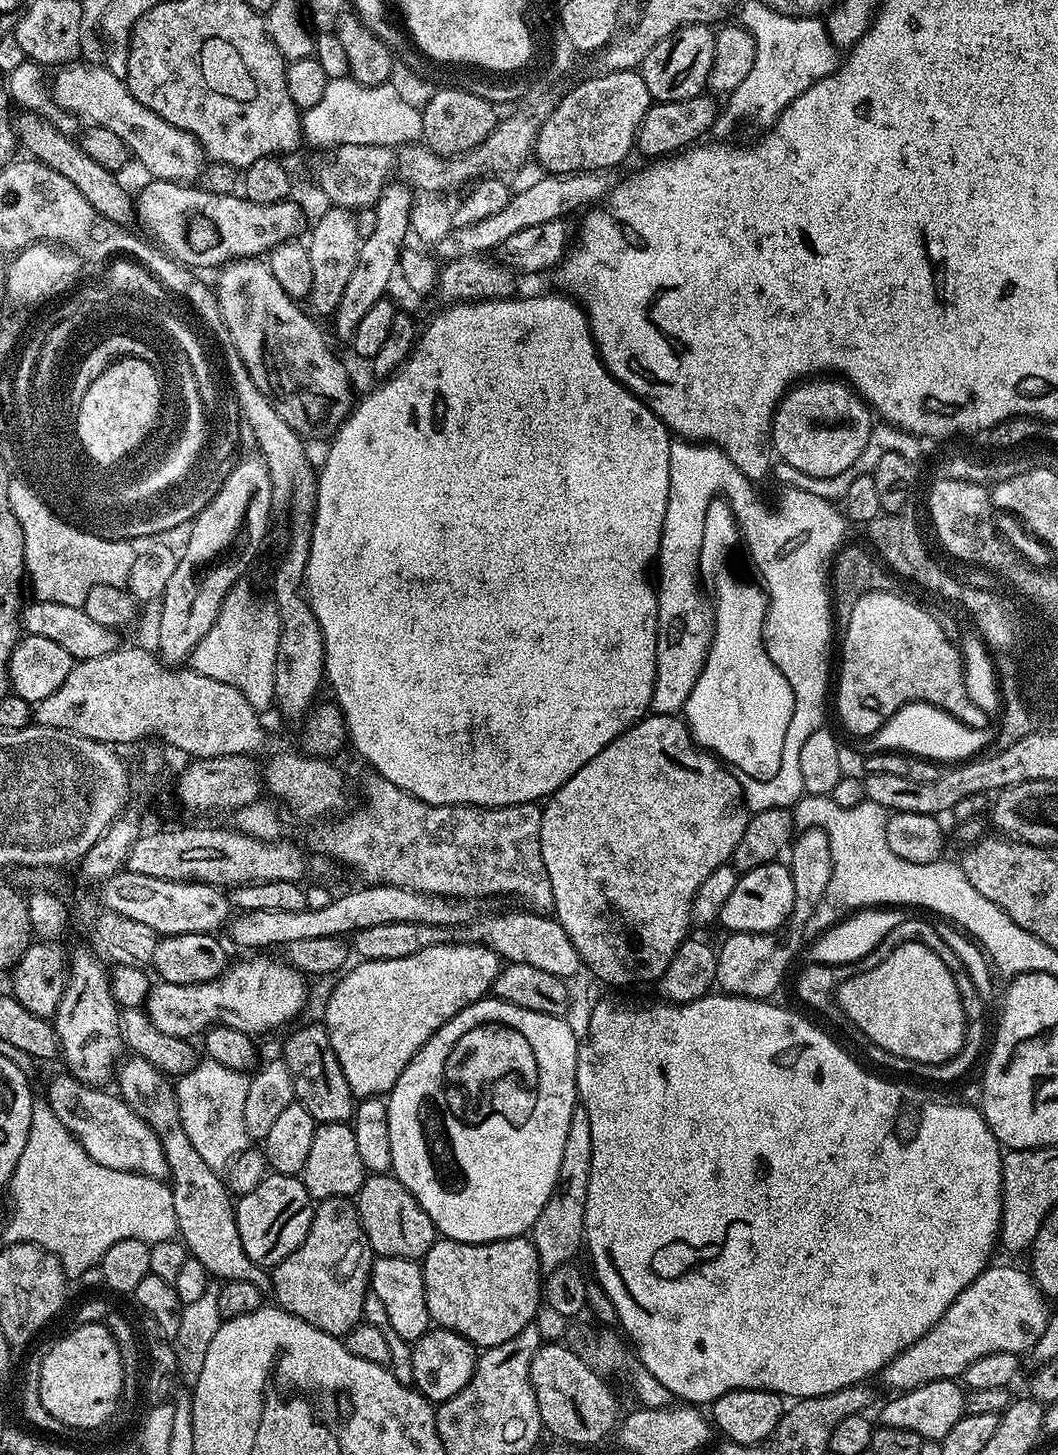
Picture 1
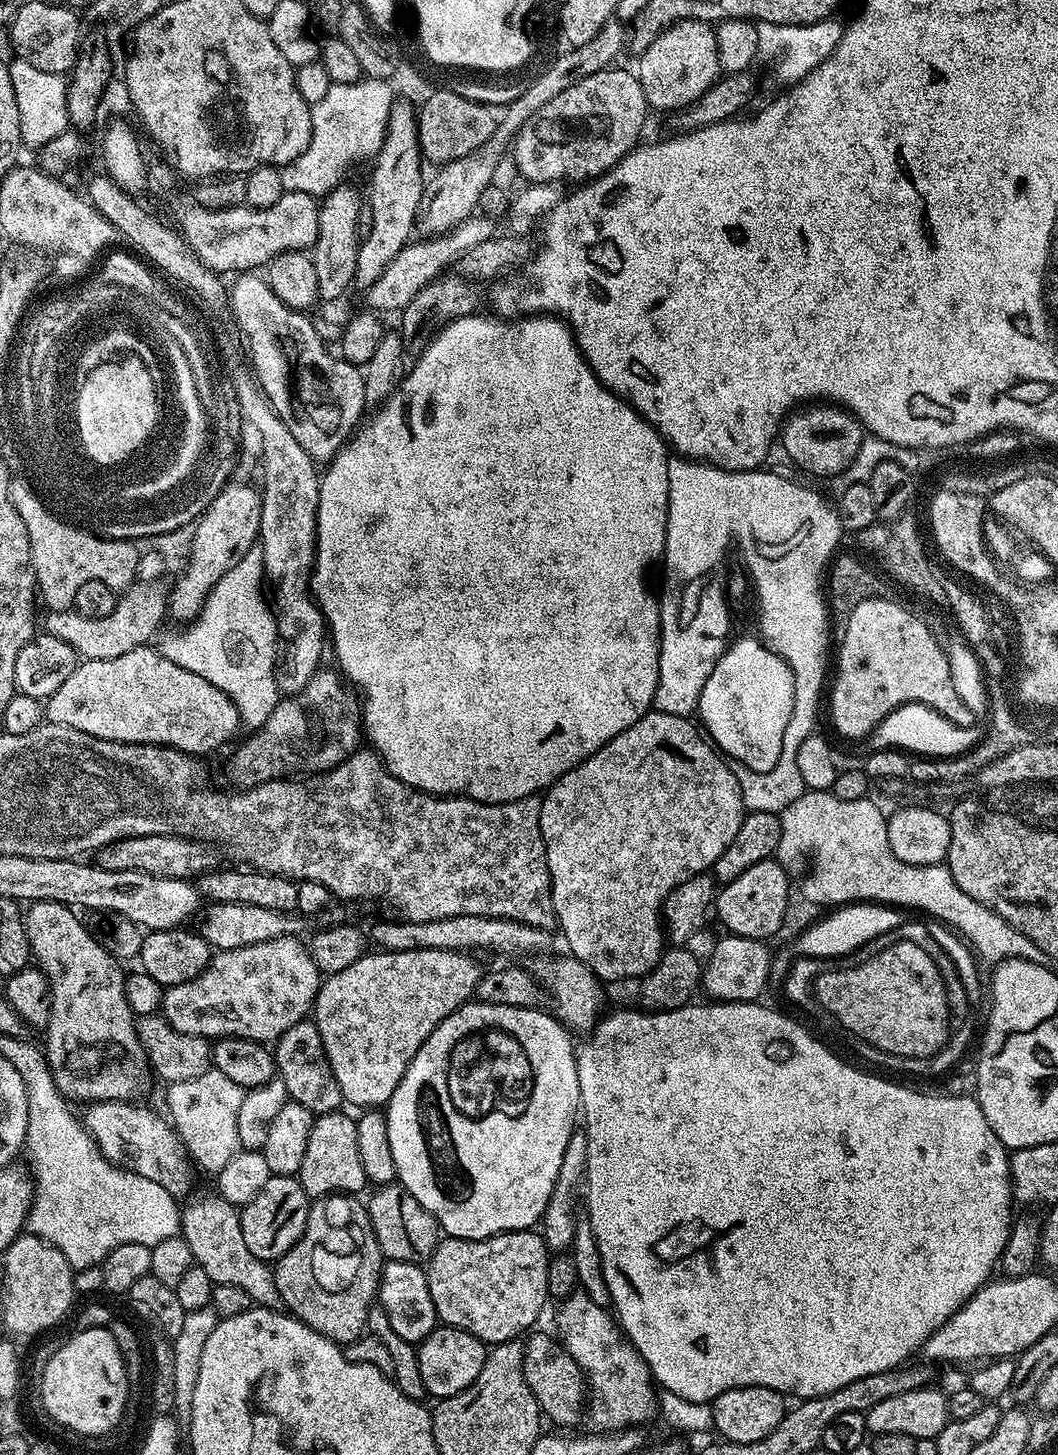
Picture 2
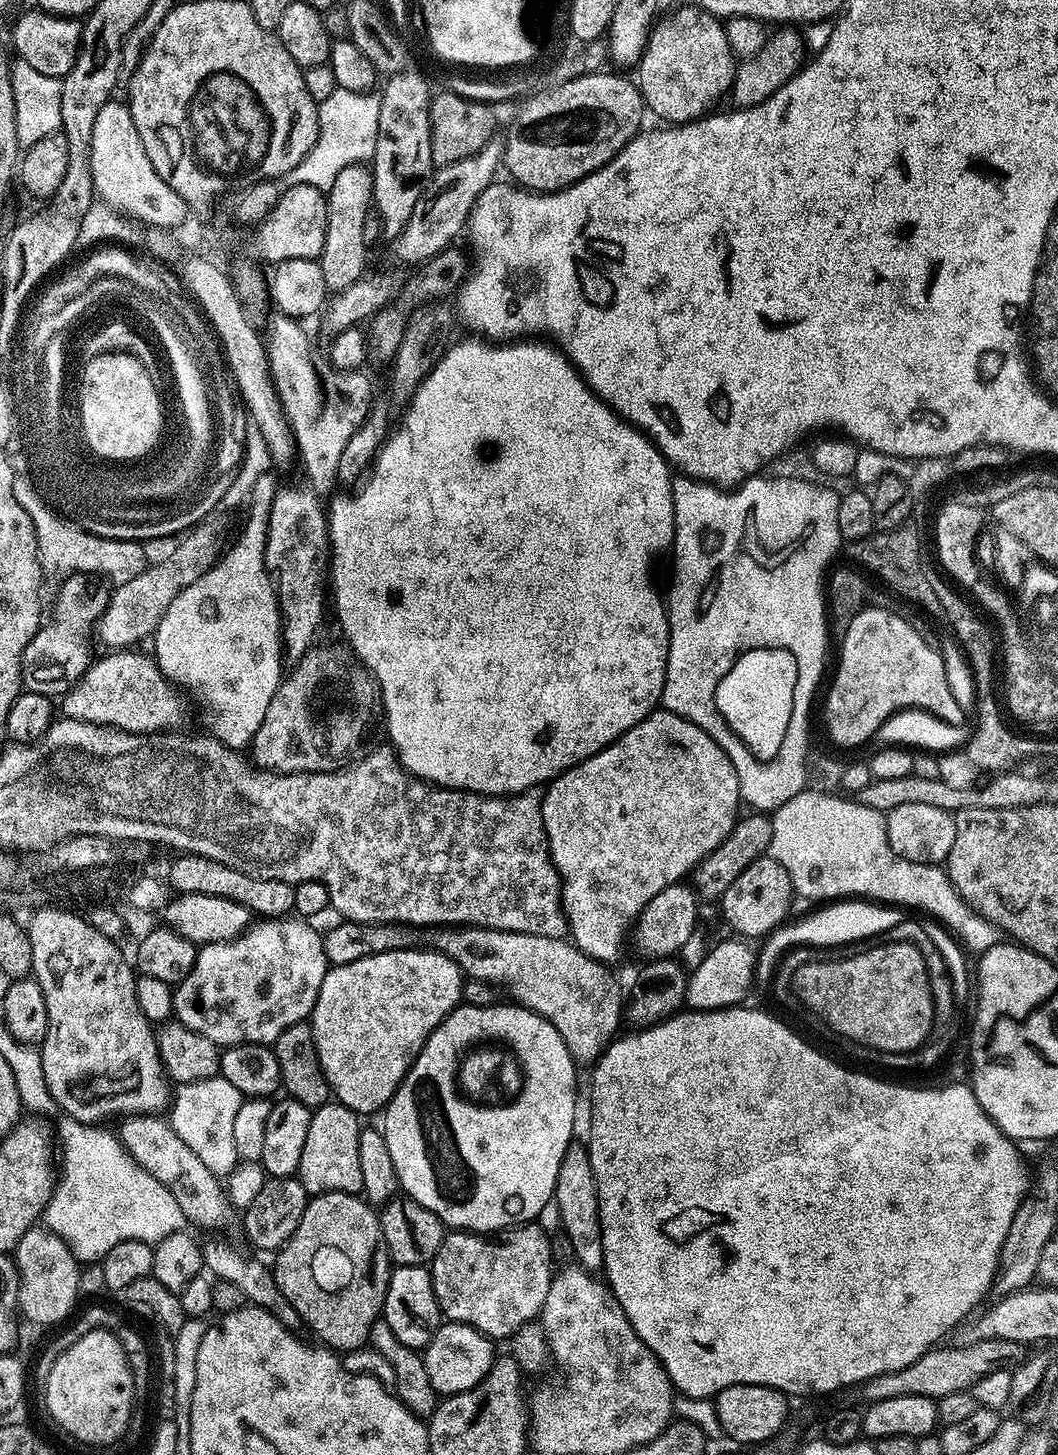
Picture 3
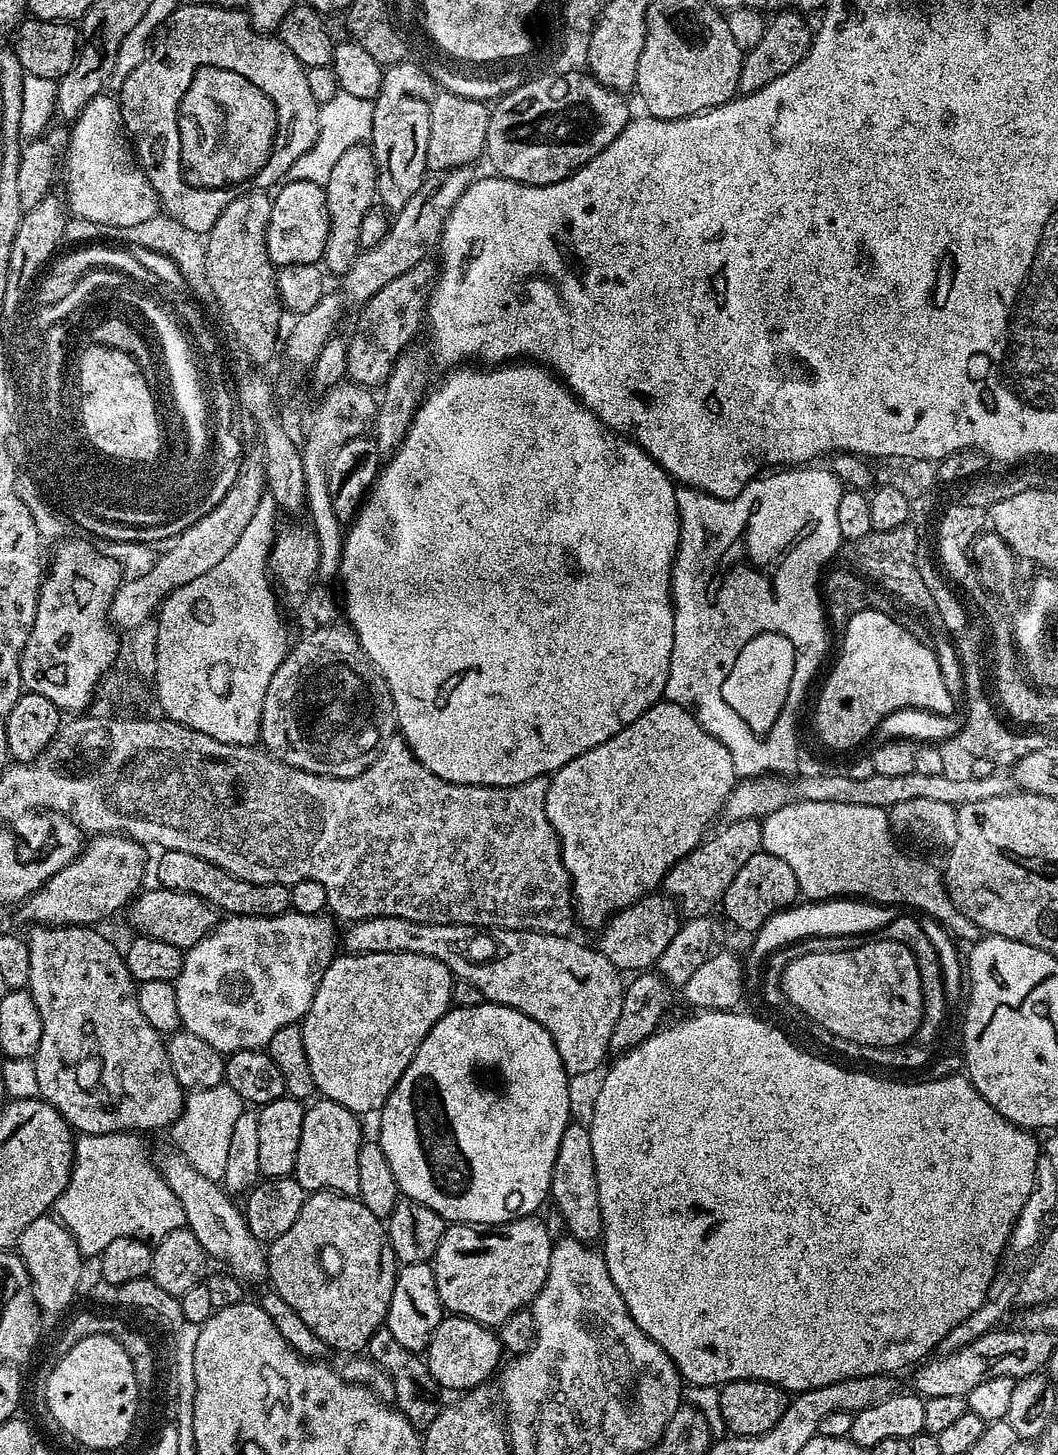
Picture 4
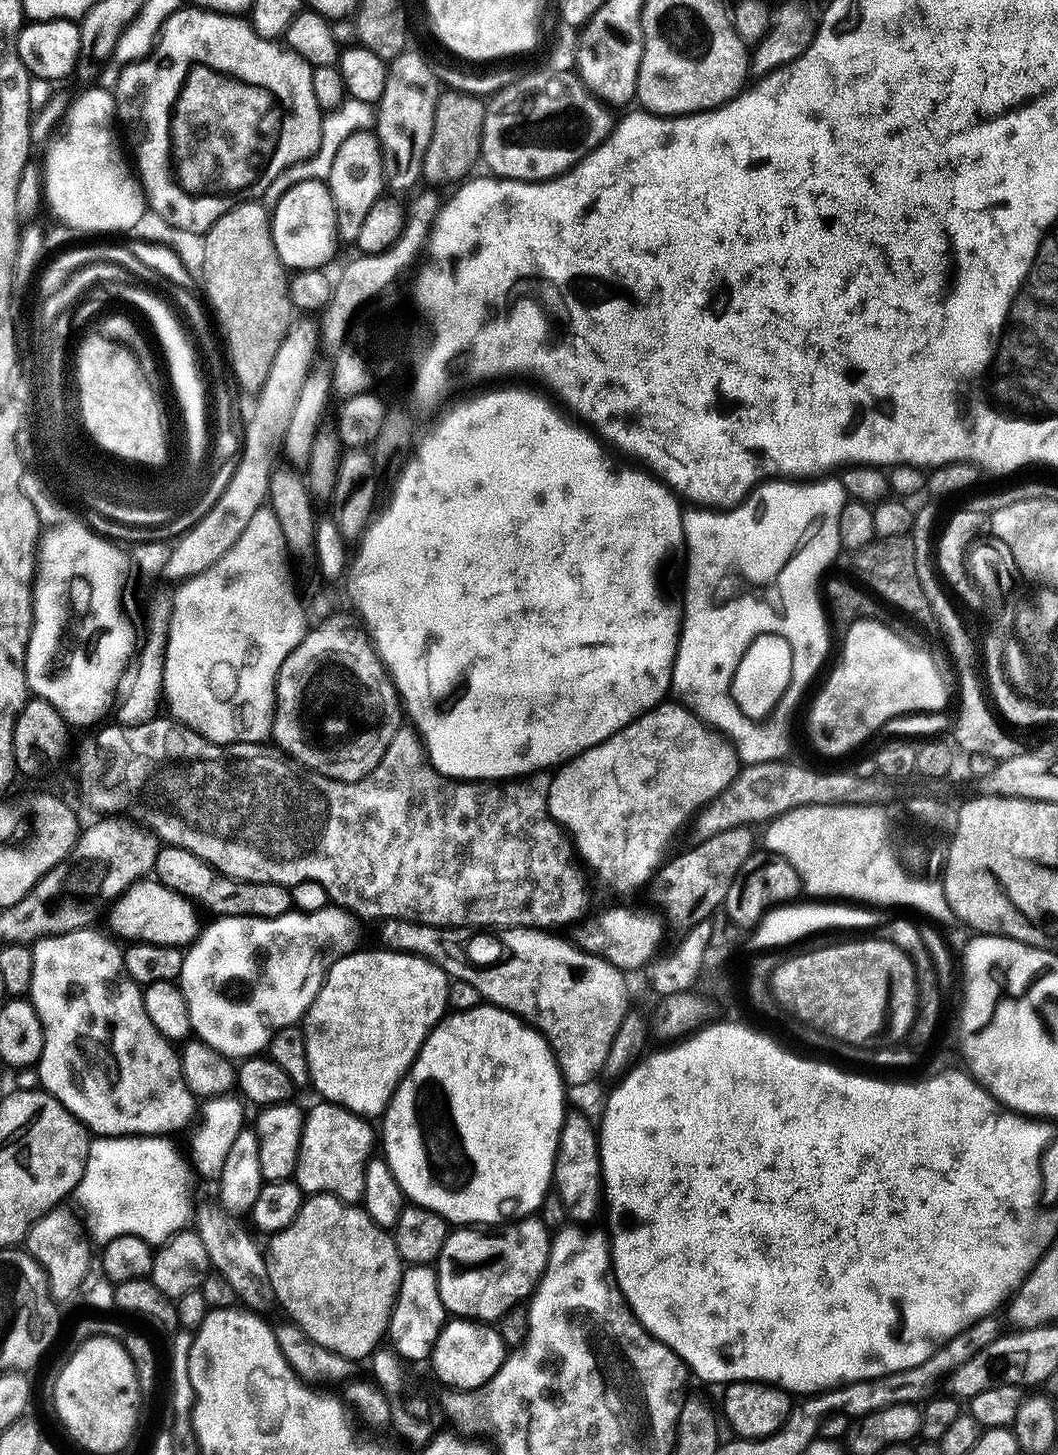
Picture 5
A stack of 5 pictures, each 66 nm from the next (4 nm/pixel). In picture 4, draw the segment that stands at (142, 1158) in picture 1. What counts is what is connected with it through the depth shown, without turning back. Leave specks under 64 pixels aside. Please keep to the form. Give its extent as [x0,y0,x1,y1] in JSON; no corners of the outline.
[162,1154,268,1285]

